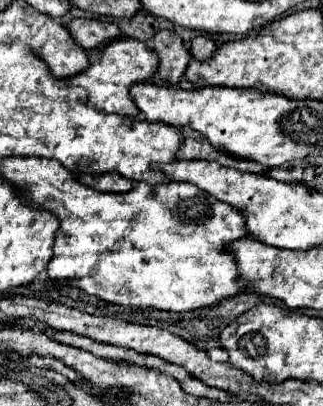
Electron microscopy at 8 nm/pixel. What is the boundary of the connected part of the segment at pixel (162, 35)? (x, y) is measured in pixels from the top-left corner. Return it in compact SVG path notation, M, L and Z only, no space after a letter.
M162 29L154 35L154 51L160 57L158 73L162 81L176 85L190 61L188 47L182 43L180 37L174 37L174 31Z

